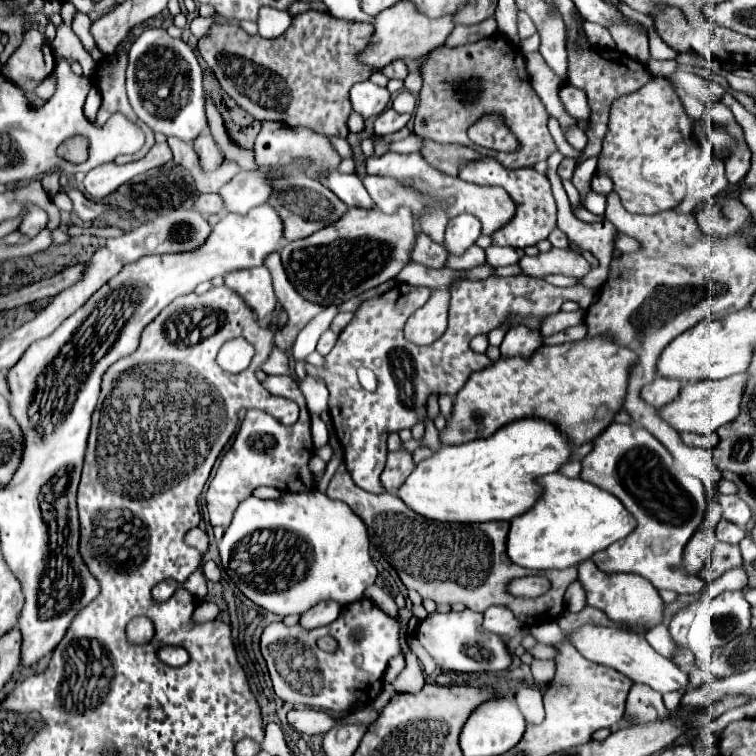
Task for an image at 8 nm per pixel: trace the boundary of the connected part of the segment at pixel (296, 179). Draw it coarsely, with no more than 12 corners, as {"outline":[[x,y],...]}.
{"outline":[[278,179],[268,203],[286,241],[332,225],[348,207],[318,179]]}

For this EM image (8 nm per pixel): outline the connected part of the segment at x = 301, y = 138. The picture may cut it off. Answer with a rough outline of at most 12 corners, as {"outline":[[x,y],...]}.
{"outline":[[264,121],[254,159],[260,167],[310,157],[336,171],[340,155],[324,135]]}

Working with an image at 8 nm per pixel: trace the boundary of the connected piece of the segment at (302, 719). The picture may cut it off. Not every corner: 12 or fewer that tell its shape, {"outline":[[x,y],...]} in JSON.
{"outline":[[292,709],[288,723],[300,733],[318,735],[334,721],[324,711]]}

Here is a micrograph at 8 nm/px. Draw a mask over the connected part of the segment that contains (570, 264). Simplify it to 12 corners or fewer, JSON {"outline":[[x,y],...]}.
{"outline":[[572,249],[524,255],[530,277],[584,277],[592,265]]}

